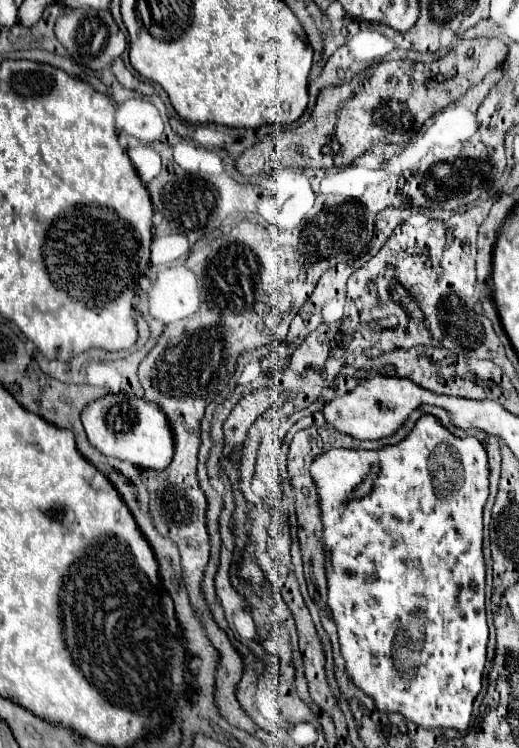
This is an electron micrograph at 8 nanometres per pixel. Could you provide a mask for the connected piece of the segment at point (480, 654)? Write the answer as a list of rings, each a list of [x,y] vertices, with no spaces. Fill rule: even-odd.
[[[422,415],[412,433],[398,445],[388,447],[388,469],[412,469],[406,473],[406,485],[384,485],[376,479],[368,489],[368,495],[354,501],[350,495],[372,471],[372,465],[384,465],[380,461],[380,451],[364,449],[330,449],[322,453],[312,463],[312,479],[316,483],[320,505],[322,505],[322,525],[324,525],[324,543],[326,543],[326,573],[328,573],[328,605],[336,619],[342,655],[346,659],[346,669],[350,681],[360,687],[366,695],[374,697],[374,703],[380,711],[398,711],[412,723],[420,727],[452,727],[458,731],[468,729],[472,715],[472,703],[482,687],[482,669],[486,663],[486,643],[488,643],[488,625],[484,613],[484,557],[482,557],[482,509],[488,499],[488,455],[484,445],[476,437],[460,439],[444,429],[432,415]]]

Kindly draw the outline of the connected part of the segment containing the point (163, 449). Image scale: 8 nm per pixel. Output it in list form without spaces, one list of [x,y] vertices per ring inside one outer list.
[[[106,395],[90,403],[82,411],[82,425],[90,443],[104,455],[130,461],[140,469],[164,469],[174,455],[174,435],[166,413],[156,405],[136,395]]]

